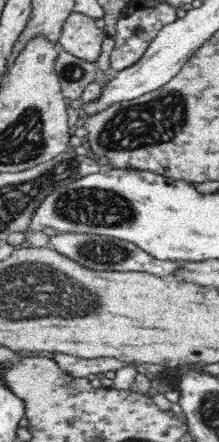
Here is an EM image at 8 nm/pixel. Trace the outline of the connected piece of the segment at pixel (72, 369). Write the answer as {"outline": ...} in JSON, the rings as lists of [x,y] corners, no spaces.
{"outline":[[[53,353],[53,361],[71,377],[76,379],[86,378],[90,374],[100,374],[100,372],[108,372],[118,370],[120,367],[129,365],[126,362],[120,362],[115,358],[95,358],[83,359],[75,356],[68,356],[62,353]]]}

